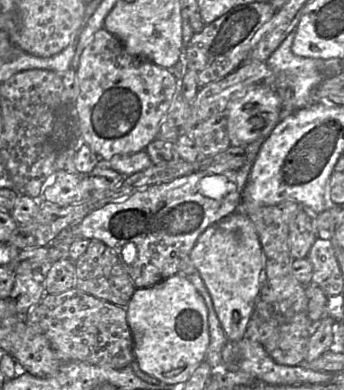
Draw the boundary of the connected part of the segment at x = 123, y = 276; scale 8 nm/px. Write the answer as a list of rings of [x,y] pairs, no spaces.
[[[90,240],[85,253],[75,261],[75,288],[112,304],[126,307],[137,289],[116,253],[100,240]]]

